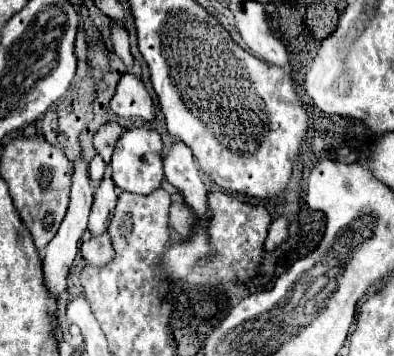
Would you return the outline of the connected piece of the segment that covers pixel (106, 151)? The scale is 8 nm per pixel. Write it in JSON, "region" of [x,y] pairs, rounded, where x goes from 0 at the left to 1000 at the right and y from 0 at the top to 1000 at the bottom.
{"region":[[[274,340],[274,346],[264,346],[264,351],[239,374],[239,419],[244,419],[244,430],[264,447],[269,463],[279,458],[279,441],[284,441],[289,407],[294,407],[294,390],[305,385],[310,368],[315,368],[315,362],[310,362],[294,340]]]}

